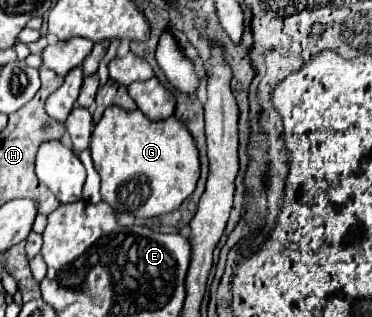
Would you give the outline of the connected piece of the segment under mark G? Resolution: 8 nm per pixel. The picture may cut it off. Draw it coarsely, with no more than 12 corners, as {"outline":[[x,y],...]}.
{"outline":[[104,111],[102,201],[140,219],[178,209],[200,175],[174,117]]}

